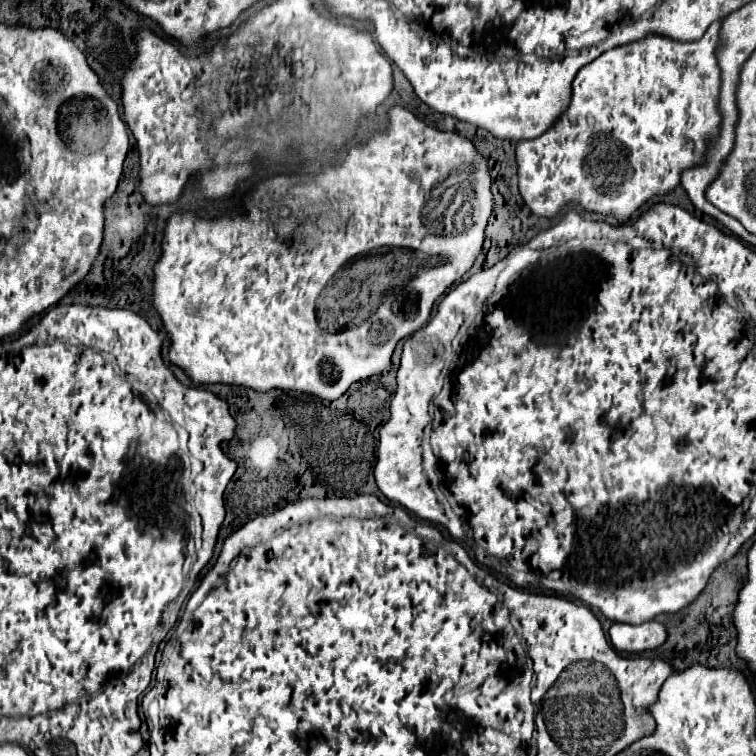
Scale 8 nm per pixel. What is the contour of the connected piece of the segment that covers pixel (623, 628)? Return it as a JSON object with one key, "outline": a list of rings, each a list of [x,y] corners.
{"outline":[[[650,620],[644,624],[620,624],[616,622],[610,628],[610,640],[616,650],[622,652],[644,652],[654,650],[666,642],[666,626]]]}

